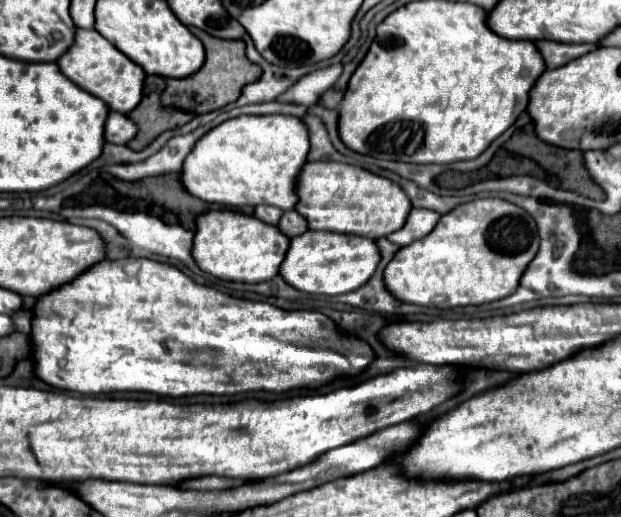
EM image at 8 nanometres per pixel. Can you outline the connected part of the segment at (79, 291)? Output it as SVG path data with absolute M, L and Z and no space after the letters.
M148 258L104 260L92 266L74 282L40 296L32 318L32 356L36 360L38 378L54 388L80 394L138 390L178 398L190 394L232 396L248 390L288 392L306 386L317 388L332 382L336 376L354 376L363 371L375 355L366 342L341 333L336 324L320 312L288 311L268 302L238 298L212 286L196 284L176 266Z

